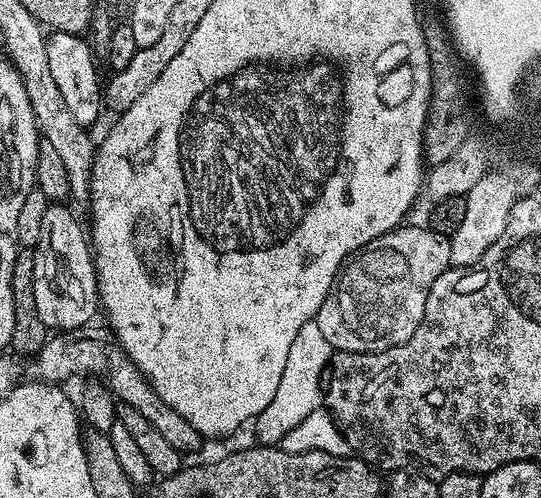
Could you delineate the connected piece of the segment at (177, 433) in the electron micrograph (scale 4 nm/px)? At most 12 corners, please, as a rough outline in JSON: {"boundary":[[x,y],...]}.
{"boundary":[[110,326],[55,333],[36,380],[96,375],[173,449],[201,441],[127,356]]}

